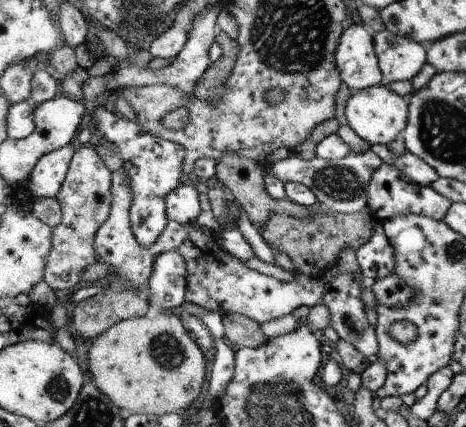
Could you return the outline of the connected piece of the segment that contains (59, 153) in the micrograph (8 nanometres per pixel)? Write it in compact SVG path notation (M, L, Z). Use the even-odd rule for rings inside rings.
M72 145L44 155L36 165L28 189L33 197L58 197L67 181L76 149Z

